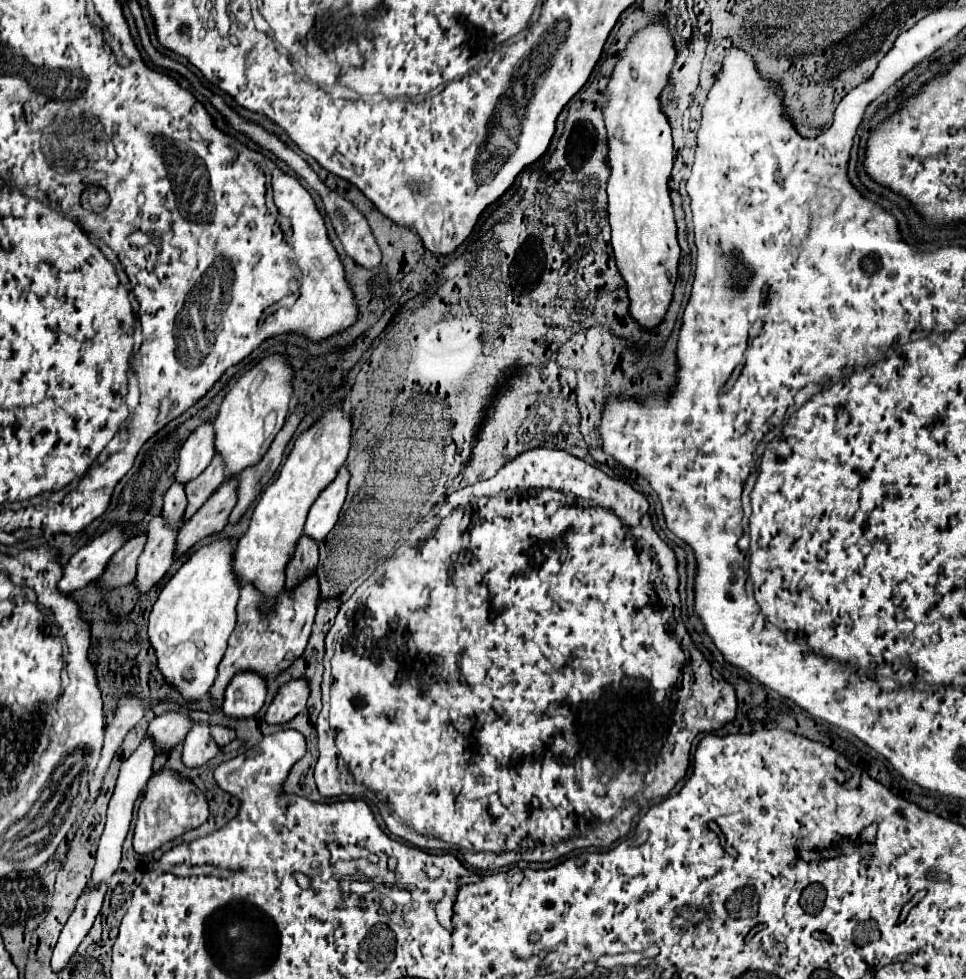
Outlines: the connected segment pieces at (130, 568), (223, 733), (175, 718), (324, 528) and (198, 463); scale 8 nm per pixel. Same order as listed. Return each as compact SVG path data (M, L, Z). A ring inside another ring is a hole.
M147 534L131 538L109 560L105 572L97 580L99 586L103 586L105 590L113 590L117 586L125 586L125 584L133 582L135 580L135 572L137 572L137 556L141 556L141 550L145 548L145 542L147 542Z
M215 724L215 730L211 730L211 734L213 734L215 742L219 744L219 748L221 748L221 746L225 746L227 742L235 740L235 736L237 736L233 728L229 728L229 726L223 726L223 724Z
M169 710L163 712L161 716L157 716L151 724L147 734L155 738L159 748L173 748L179 740L183 740L191 728L193 720L189 716L189 712L181 712L181 710Z
M341 466L337 478L321 492L321 496L311 506L303 534L321 542L333 530L333 526L337 524L341 506L345 502L345 496L347 496L349 478L351 478L351 474L349 474L347 466Z
M213 420L199 424L181 448L179 468L175 472L177 482L189 482L197 478L213 458Z

